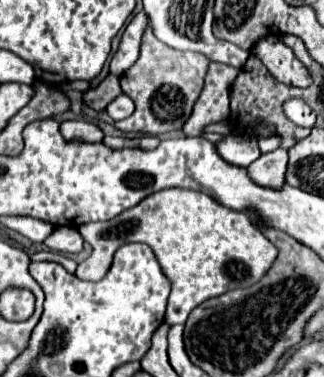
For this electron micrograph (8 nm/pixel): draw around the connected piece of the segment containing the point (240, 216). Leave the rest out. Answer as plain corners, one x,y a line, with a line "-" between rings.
182,188
156,192
110,222
90,222
78,226
78,230
94,248
90,258
76,270
76,276
82,280
104,278
112,266
112,254
126,242
142,242
152,248
174,292
174,300
168,300
166,310
166,322
170,326
184,324
188,314
208,298
220,296
232,288
256,284
278,256
276,246
260,234
244,212
220,206
204,192

